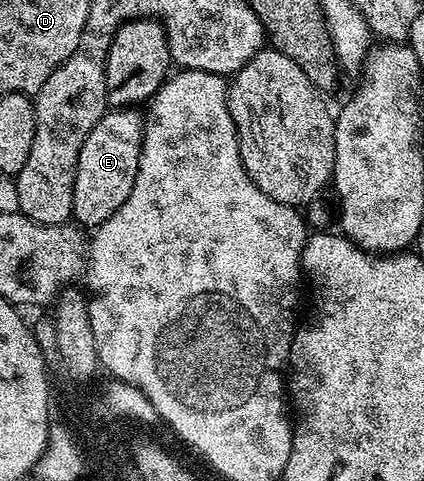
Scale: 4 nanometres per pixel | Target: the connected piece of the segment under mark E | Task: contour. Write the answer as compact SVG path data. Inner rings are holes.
M116 107L105 112L104 117L98 119L94 131L86 135L86 143L82 143L82 151L78 155L72 204L72 217L81 226L95 227L106 223L106 219L110 219L110 215L130 199L130 191L134 191L134 179L138 175L143 138L144 117L136 107Z

